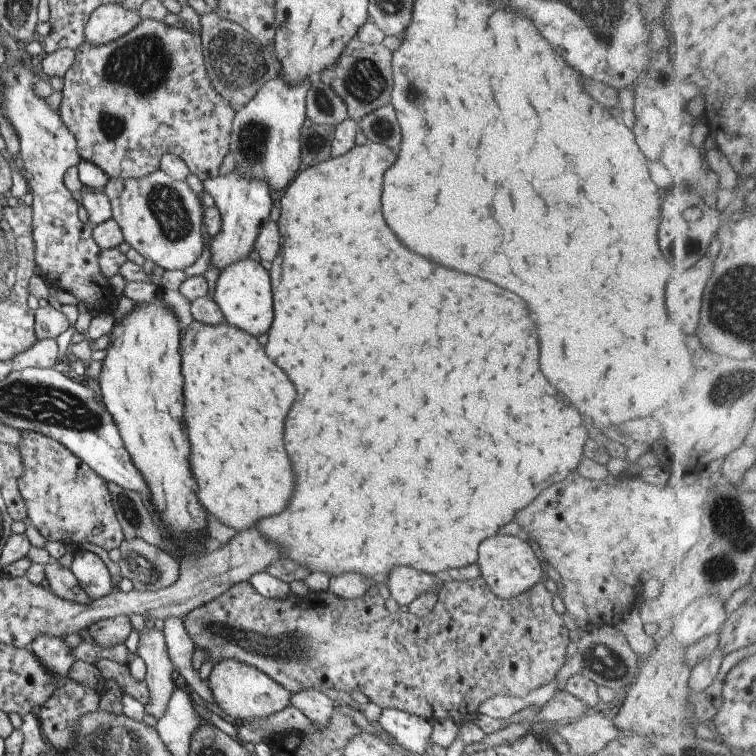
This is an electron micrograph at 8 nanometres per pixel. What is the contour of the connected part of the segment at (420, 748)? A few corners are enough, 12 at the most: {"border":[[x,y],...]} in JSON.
{"border":[[382,708],[379,726],[411,754],[428,751],[431,722]]}

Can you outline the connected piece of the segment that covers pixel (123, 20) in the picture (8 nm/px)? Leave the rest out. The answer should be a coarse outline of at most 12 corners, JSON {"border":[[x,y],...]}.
{"border":[[101,5],[87,19],[84,40],[94,47],[127,34],[136,11]]}

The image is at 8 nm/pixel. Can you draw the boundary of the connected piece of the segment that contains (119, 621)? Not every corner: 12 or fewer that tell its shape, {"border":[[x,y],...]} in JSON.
{"border":[[125,615],[95,621],[87,629],[100,647],[123,644],[133,630]]}

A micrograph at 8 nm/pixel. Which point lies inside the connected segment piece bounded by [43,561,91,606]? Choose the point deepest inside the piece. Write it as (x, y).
(62, 582)

